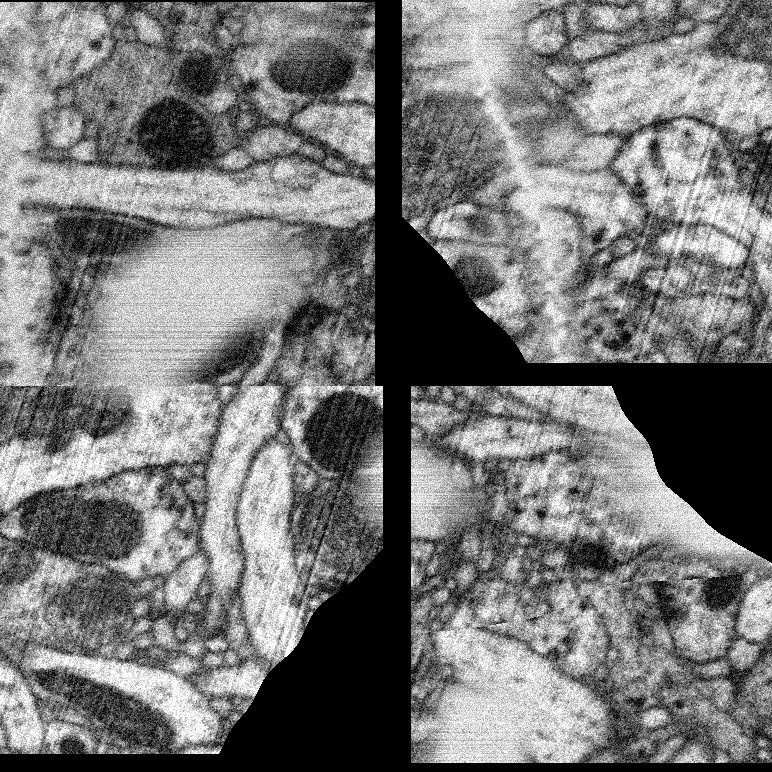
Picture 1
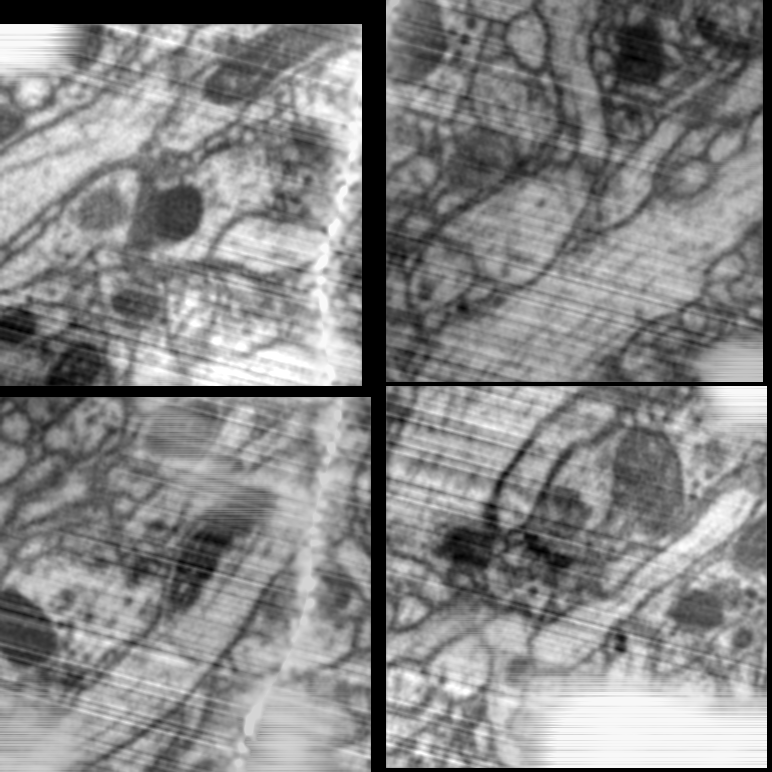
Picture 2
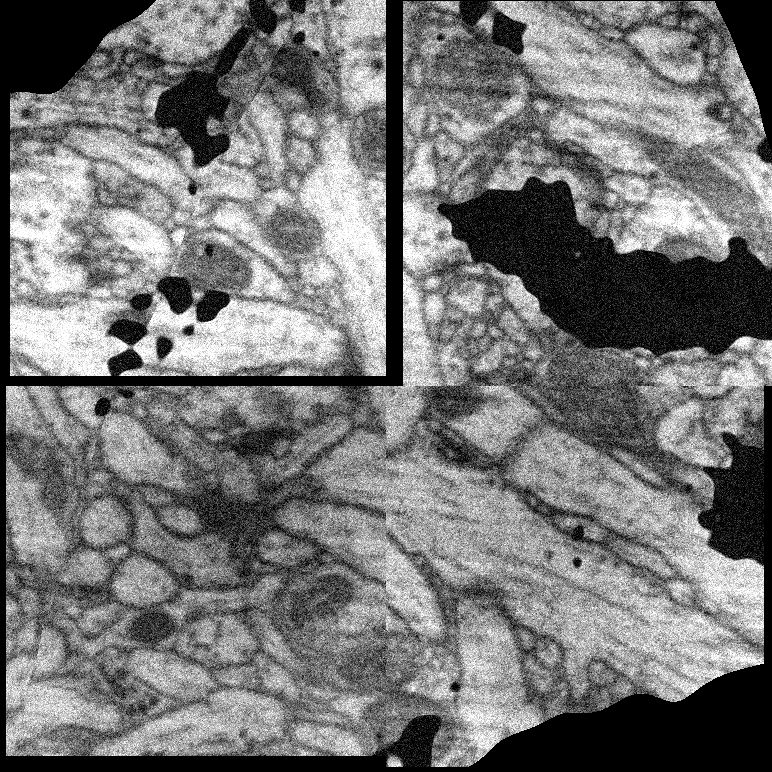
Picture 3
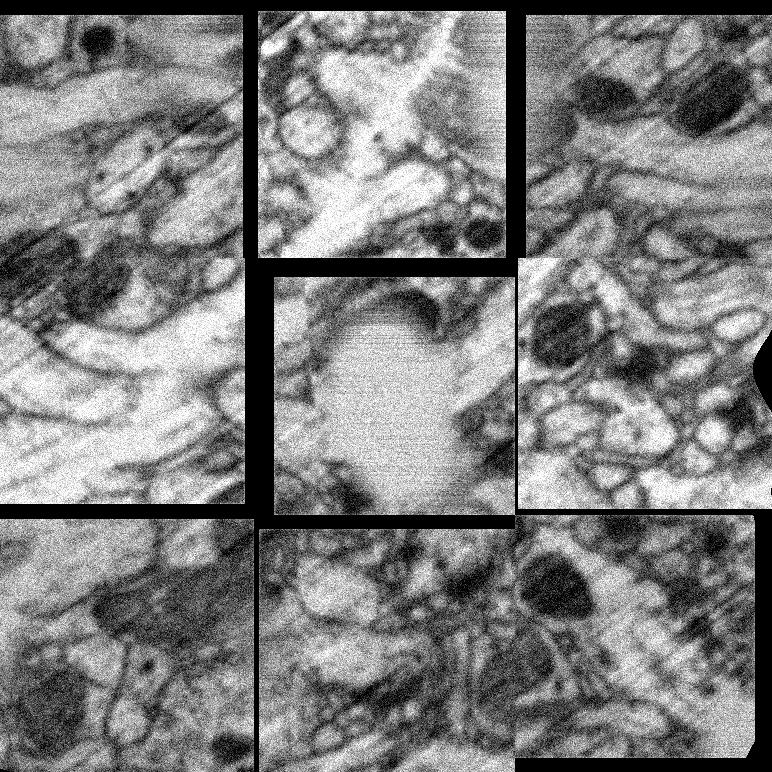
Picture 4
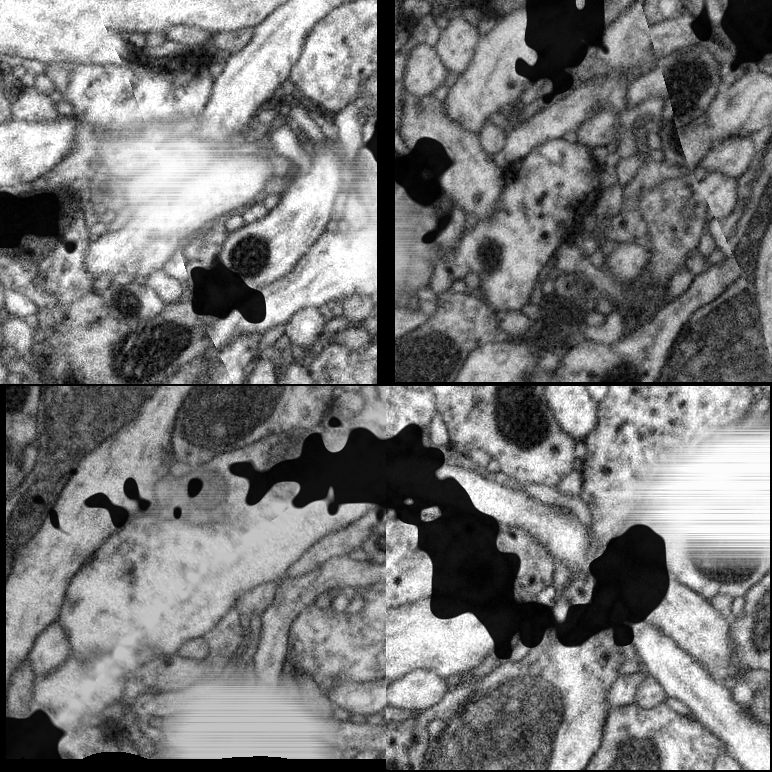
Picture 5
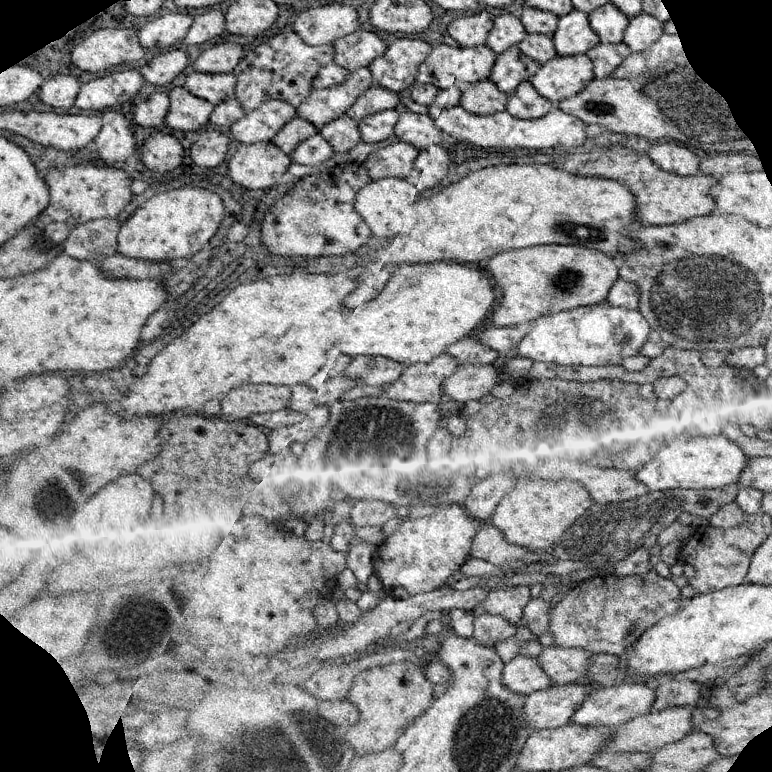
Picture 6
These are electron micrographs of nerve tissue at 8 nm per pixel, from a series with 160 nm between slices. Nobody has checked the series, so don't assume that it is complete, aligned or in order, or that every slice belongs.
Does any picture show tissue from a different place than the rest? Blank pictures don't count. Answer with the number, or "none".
6

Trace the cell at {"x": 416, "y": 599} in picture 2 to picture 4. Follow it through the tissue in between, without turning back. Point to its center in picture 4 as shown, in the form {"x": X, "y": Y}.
{"x": 238, "y": 188}

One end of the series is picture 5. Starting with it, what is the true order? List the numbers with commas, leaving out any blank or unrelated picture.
5, 1, 2, 3, 4

